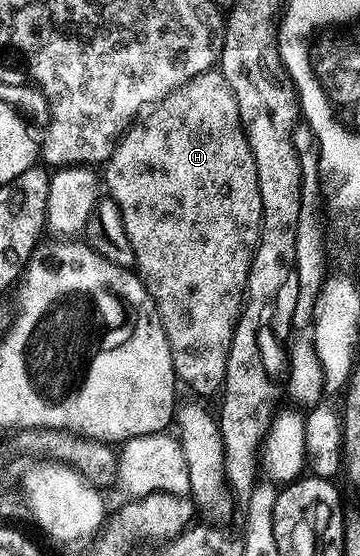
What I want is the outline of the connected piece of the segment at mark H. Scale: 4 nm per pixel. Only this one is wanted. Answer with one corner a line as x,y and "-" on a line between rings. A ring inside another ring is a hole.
214,67
206,73
200,73
191,79
187,79
182,85
175,87
175,91
171,91
162,101
158,101
156,105
152,106
148,112
138,116
137,120
125,130
125,134
121,136
121,140
110,153
108,161
104,162
103,185
108,196
116,203
123,215
123,227
127,227
127,239
131,239
135,272
147,287
147,291
157,308
159,319
163,323
163,331
167,335
171,347
173,371
177,374
178,382
184,388
186,385
187,388
194,389
198,393
194,393
198,398
216,398
225,388
227,355
231,351
233,332
247,300
245,284
249,281
251,263
259,243
261,212
263,211
263,203
259,195
259,175
255,171
255,159
251,155
251,147
245,134
245,128
241,126
241,116
235,95
220,68

